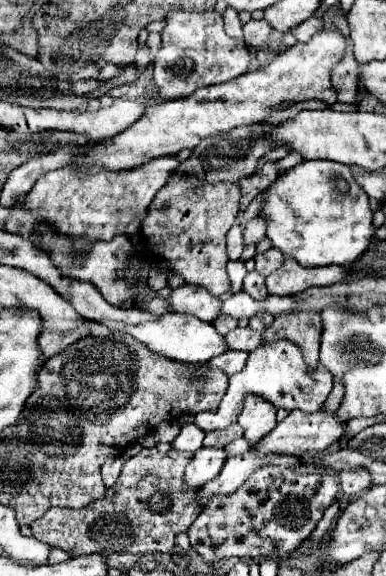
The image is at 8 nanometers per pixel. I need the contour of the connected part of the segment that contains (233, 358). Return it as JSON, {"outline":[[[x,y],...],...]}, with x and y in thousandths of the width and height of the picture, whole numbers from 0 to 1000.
{"outline":[[[598,608],[598,611],[583,611],[583,615],[573,615],[573,618],[547,622],[541,632],[547,632],[552,639],[583,642],[588,653],[604,653],[604,649],[614,649],[614,646],[630,642],[630,635],[635,635],[635,628],[640,628],[640,618],[645,618],[645,611],[619,611],[619,608],[609,611],[609,608]]]}

